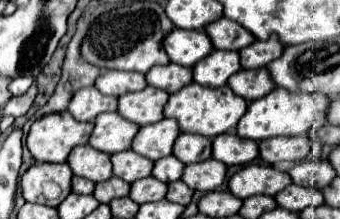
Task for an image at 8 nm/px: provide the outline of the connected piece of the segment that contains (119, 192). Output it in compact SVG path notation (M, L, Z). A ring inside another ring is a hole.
M110 177L108 181L102 181L96 185L94 197L98 199L98 203L110 203L116 197L126 197L130 193L130 183L120 181L118 177Z

